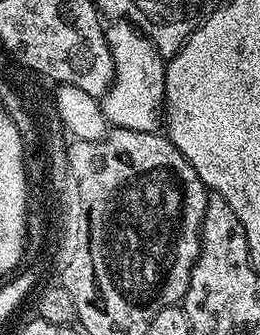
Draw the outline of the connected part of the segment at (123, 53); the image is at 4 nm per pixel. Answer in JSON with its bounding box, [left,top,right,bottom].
[100,19,166,131]

